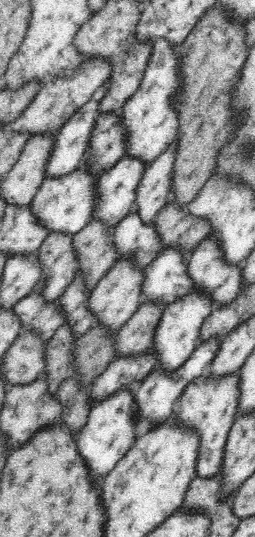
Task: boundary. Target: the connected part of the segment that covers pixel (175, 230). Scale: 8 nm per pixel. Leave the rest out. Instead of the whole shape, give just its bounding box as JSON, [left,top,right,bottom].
[155,202,213,254]

